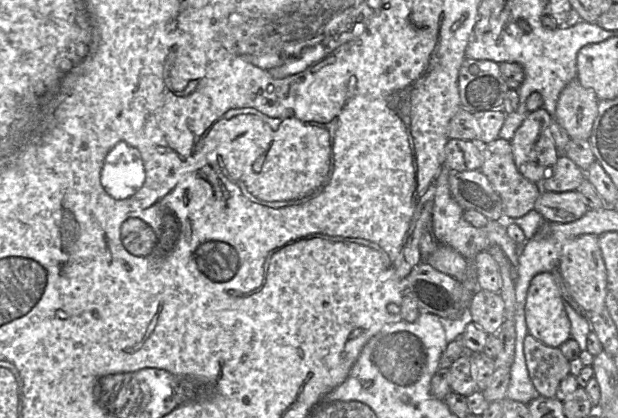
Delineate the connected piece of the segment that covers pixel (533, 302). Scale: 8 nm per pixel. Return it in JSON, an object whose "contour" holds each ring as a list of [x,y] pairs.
{"contour":[[[552,272],[534,276],[525,304],[528,333],[548,346],[560,347],[571,337],[571,322],[564,303]]]}

